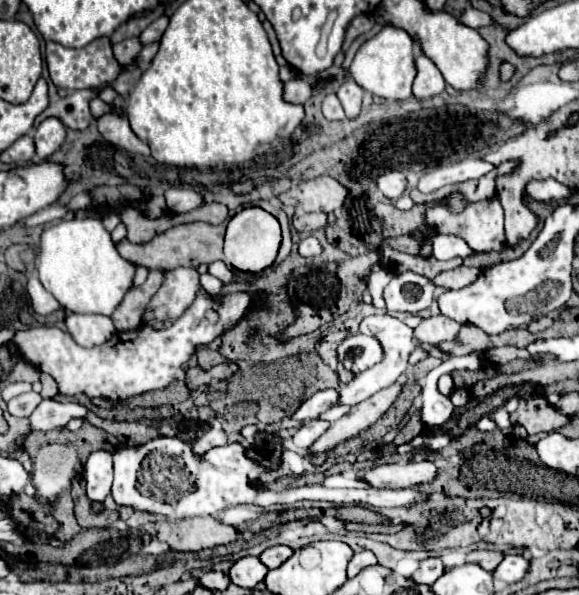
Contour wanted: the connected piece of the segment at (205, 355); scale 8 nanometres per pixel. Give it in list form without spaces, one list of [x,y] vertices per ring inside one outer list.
[[[199,348],[195,356],[199,360],[199,366],[215,366],[225,360],[217,350],[211,350],[211,348]]]

